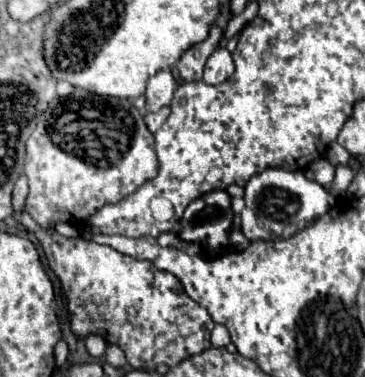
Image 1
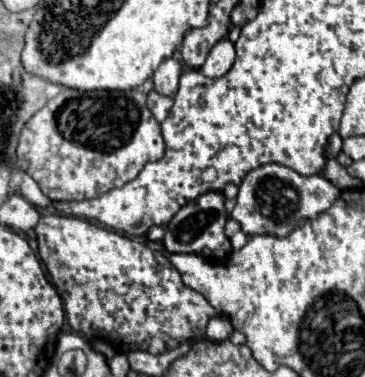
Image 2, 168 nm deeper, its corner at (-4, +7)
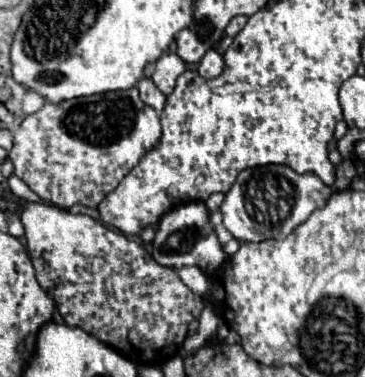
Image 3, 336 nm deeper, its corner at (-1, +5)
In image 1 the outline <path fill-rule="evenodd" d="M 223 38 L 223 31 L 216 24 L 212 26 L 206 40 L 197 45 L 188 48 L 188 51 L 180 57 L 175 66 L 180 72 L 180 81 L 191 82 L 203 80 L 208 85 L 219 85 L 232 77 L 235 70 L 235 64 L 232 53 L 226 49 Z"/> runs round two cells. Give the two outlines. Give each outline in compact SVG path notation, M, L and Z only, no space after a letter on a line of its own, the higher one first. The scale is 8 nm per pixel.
M216 24L212 26L206 40L188 48L175 66L180 72L180 81L191 82L203 80L206 60L212 52L224 43L223 31Z
M222 44L206 60L203 82L208 85L219 85L230 79L234 70L235 64L232 53Z

